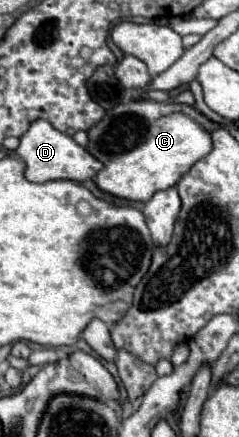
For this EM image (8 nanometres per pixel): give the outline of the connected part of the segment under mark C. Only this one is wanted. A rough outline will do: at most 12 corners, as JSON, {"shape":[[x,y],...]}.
{"shape":[[150,99],[88,131],[96,185],[148,201],[212,149],[222,127]]}

